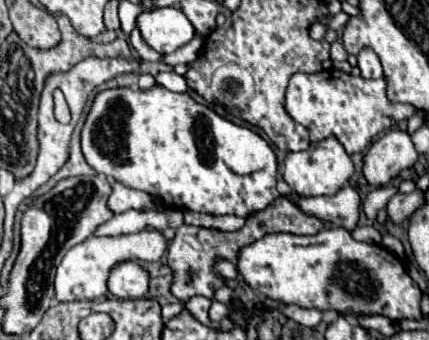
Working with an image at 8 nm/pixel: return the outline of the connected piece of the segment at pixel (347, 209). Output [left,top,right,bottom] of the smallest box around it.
[297,186,361,230]

